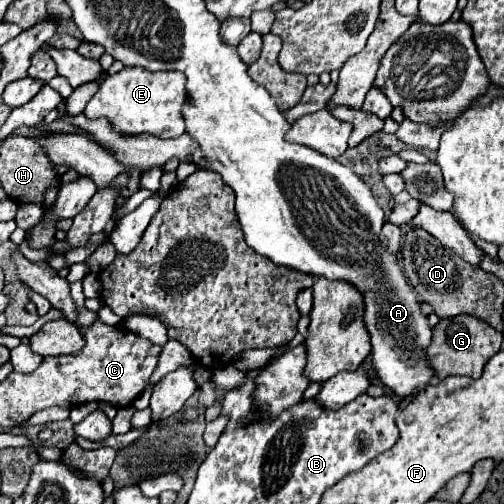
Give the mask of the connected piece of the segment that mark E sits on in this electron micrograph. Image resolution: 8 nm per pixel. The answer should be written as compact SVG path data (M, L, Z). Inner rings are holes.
M124 67L116 75L108 75L96 95L88 101L84 115L88 119L106 117L112 129L120 135L140 135L150 133L160 139L180 137L184 133L184 119L182 119L182 105L186 91L184 73L178 71L160 71L152 73L140 67Z

